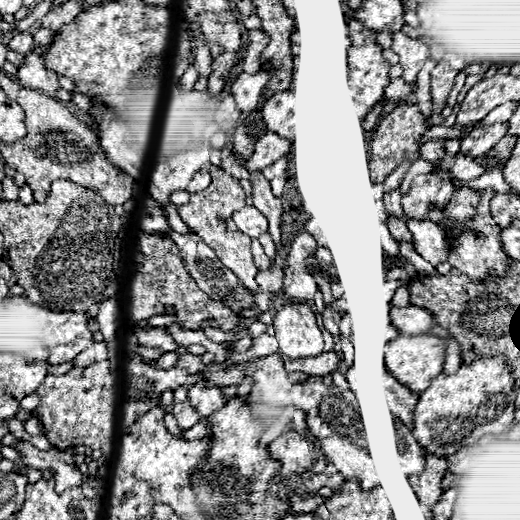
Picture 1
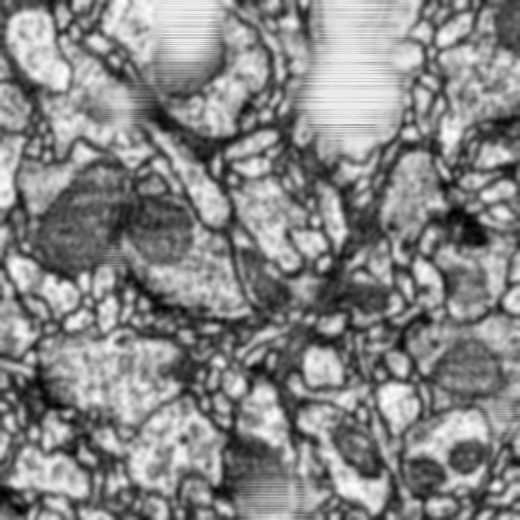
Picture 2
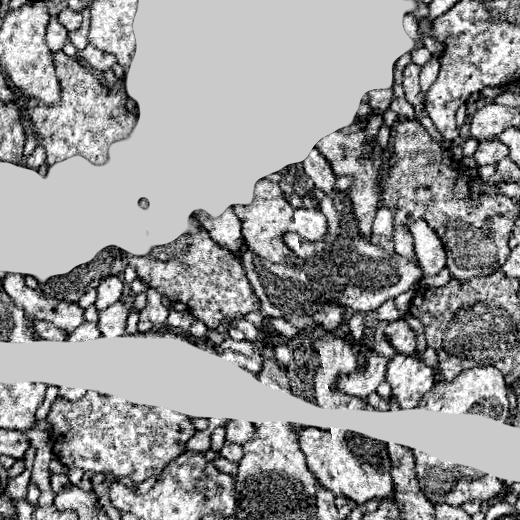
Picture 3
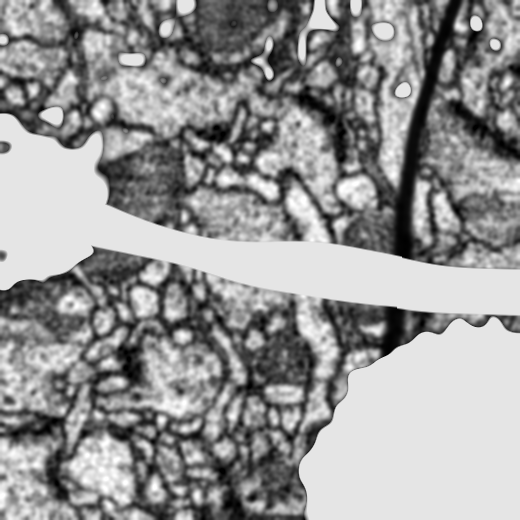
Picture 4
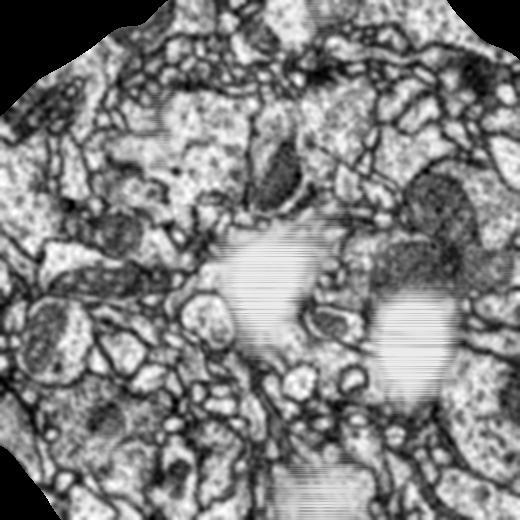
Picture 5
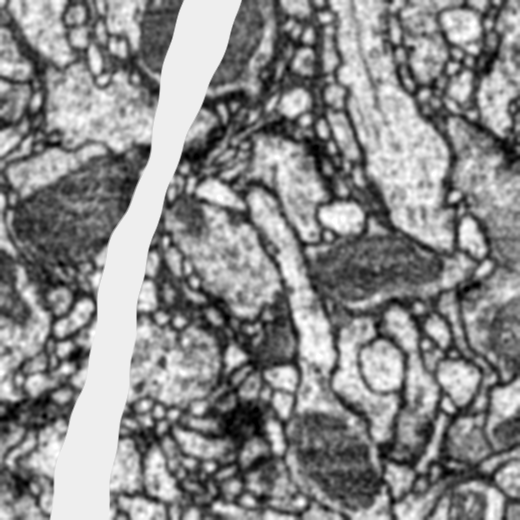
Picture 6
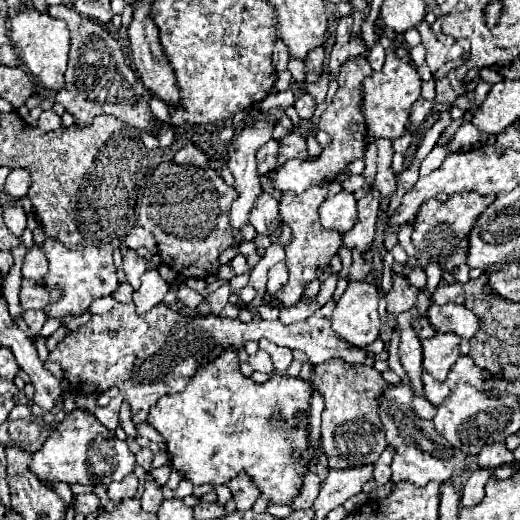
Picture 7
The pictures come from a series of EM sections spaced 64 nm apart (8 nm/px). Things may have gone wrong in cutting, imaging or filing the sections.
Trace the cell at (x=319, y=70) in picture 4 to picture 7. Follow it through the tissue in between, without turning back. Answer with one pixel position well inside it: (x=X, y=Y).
(x=243, y=151)

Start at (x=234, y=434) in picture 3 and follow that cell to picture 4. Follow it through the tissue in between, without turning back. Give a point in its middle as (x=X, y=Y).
(x=282, y=395)

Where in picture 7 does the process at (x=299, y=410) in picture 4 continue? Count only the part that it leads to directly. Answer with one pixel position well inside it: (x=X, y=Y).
(x=261, y=363)

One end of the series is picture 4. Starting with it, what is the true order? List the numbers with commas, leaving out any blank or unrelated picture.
4, 6, 3, 2, 1, 5, 7

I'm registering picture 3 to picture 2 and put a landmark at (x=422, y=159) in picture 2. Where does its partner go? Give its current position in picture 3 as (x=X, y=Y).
(x=418, y=130)

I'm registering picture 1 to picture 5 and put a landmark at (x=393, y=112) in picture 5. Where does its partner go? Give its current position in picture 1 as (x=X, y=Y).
(x=33, y=368)

